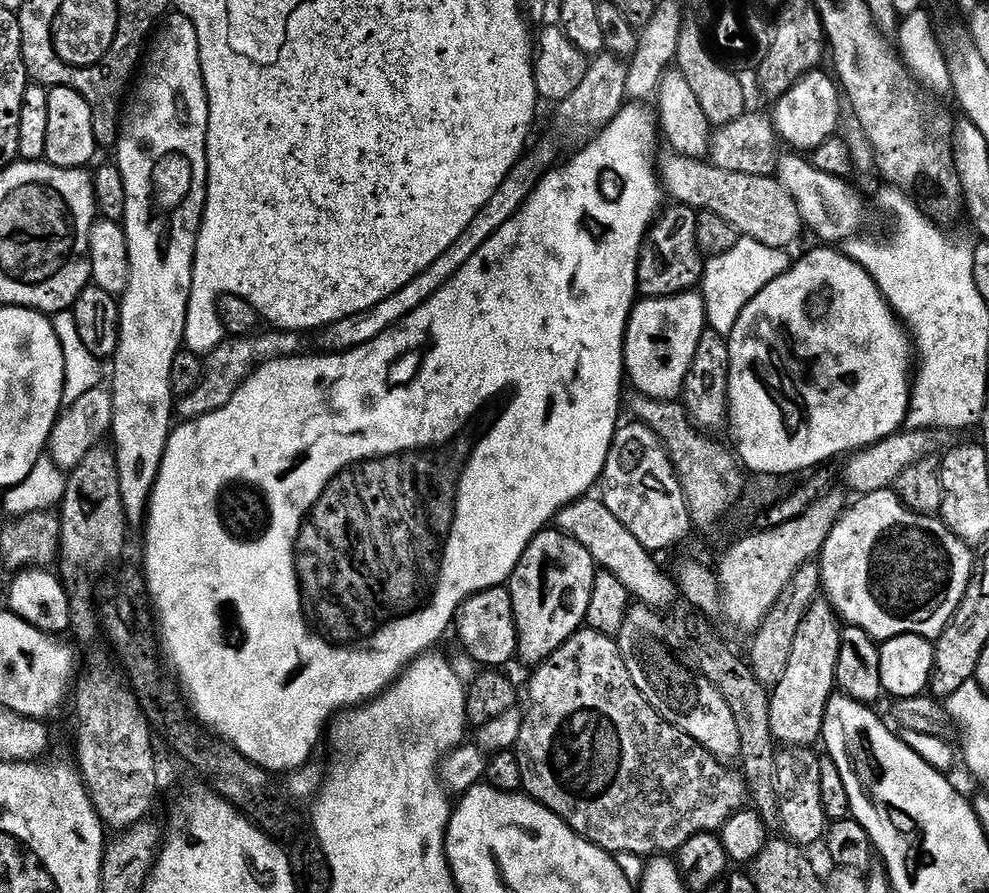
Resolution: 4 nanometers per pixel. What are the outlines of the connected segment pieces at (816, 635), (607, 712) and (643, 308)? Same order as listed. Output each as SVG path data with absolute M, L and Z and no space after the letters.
M813 599L806 618L800 620L798 635L794 638L794 646L790 649L790 663L786 665L786 674L782 674L782 682L771 689L771 734L777 743L788 748L813 747L823 737L826 706L837 687L836 663L839 660L839 646L842 631L842 621L836 614L836 609L827 599Z
M583 627L575 632L556 653L535 669L532 681L528 684L528 708L524 712L524 721L520 727L518 741L518 759L522 772L523 791L538 801L542 806L549 808L558 818L562 818L579 835L585 836L600 848L613 854L629 852L632 856L655 858L661 854L679 853L681 846L694 838L697 829L692 823L700 824L704 820L703 812L708 812L707 831L719 833L729 819L736 812L743 809L750 800L750 789L745 777L739 771L731 772L727 763L721 762L714 756L701 755L699 751L692 752L694 742L682 730L678 730L670 722L666 722L650 706L648 699L640 693L630 676L630 670L624 656L620 652L619 643L613 637L604 633L595 632L590 627Z
M699 291L680 292L676 296L653 296L639 301L628 318L628 329L624 335L624 367L627 379L636 386L641 396L655 400L676 400L684 391L698 342L706 330L708 314L704 309L704 297Z

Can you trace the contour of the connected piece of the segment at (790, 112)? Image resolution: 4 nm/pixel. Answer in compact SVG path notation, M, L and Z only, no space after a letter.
M813 70L808 72L807 75L797 80L795 86L791 90L786 91L773 103L774 114L772 113L772 121L776 127L779 139L784 143L788 142L798 152L813 152L822 142L829 140L832 135L835 135L839 129L840 122L840 98L842 102L842 94L837 84L837 81L832 79L823 70Z

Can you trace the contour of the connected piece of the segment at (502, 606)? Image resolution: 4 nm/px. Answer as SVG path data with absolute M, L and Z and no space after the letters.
M507 587L487 588L466 601L454 621L454 632L460 635L463 651L488 670L500 670L518 656L518 634L516 633L516 611L512 593Z

